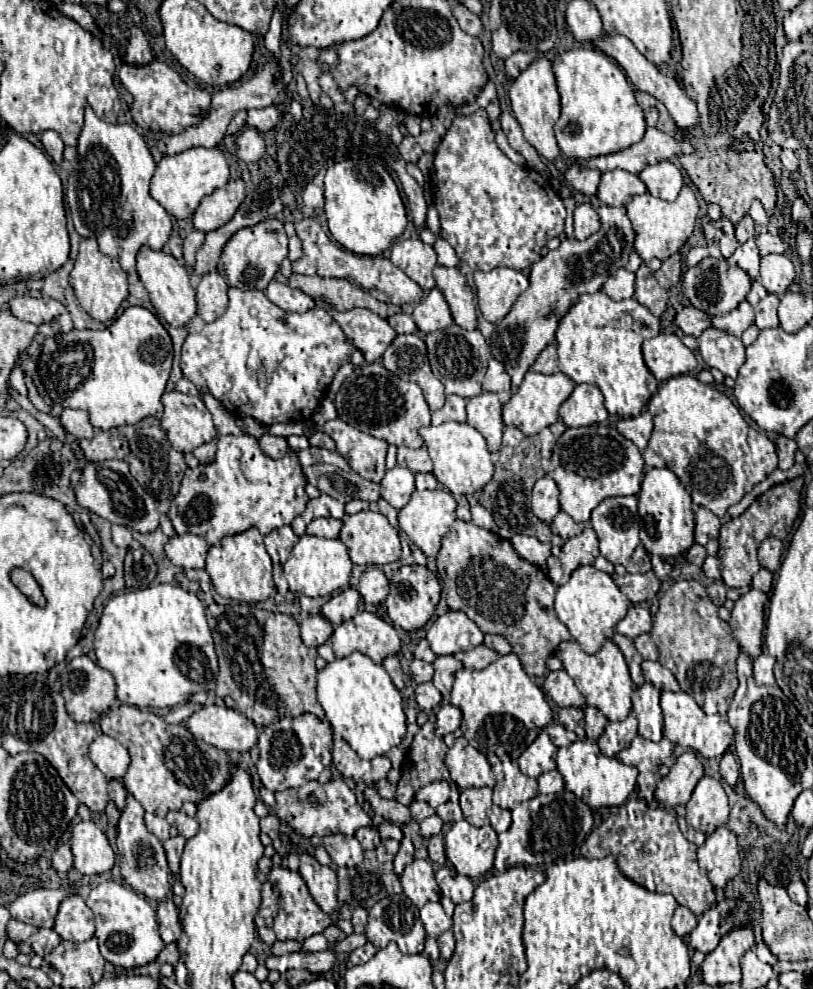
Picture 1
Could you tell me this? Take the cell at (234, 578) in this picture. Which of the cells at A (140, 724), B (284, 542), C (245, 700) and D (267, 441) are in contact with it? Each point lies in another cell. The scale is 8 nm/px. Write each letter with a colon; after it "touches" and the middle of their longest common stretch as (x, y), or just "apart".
A: apart
B: touches (267, 551)
C: touches (247, 603)
D: apart

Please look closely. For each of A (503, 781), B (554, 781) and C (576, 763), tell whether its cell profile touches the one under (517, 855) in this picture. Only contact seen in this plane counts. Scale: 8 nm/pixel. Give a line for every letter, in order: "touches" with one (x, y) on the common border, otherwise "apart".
A: touches (524, 801)
B: touches (551, 794)
C: touches (582, 800)

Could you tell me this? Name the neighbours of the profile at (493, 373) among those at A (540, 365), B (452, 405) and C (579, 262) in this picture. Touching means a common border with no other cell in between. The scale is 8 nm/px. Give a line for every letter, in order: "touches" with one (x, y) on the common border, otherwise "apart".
A: apart
B: apart
C: touches (503, 366)

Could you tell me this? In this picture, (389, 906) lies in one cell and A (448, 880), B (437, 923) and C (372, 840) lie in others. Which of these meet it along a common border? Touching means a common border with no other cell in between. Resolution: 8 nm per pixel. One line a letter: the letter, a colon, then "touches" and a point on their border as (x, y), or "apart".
A: apart
B: touches (422, 922)
C: apart

